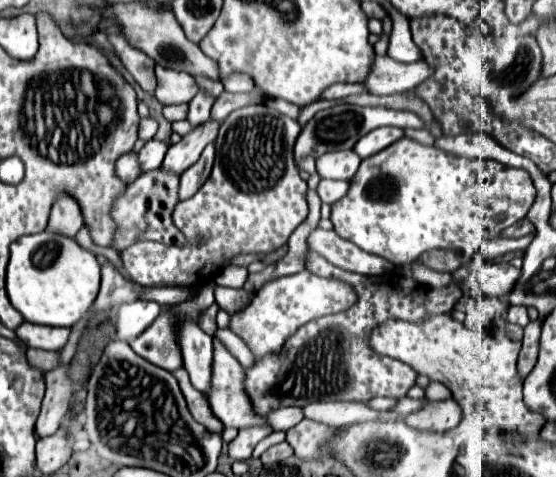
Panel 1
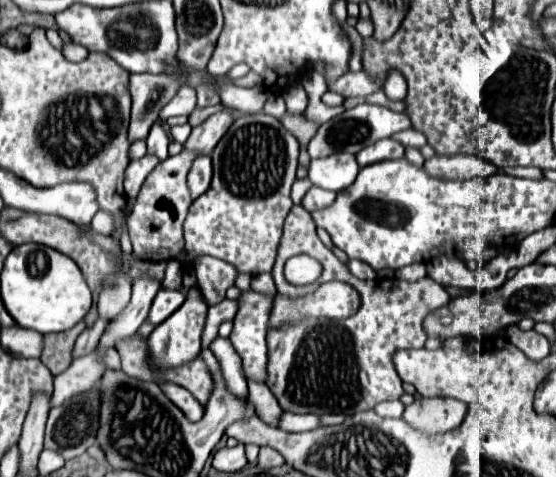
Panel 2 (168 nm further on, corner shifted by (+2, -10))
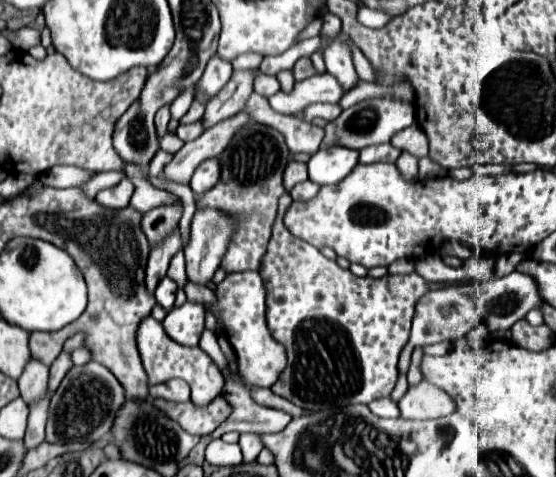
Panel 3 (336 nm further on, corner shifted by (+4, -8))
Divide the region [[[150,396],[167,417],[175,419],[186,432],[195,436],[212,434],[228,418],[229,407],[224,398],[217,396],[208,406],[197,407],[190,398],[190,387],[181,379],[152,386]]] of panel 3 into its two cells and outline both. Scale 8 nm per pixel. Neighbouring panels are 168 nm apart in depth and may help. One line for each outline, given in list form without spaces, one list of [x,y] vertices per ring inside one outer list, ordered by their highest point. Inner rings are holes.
[[[181,379],[169,380],[150,388],[150,396],[153,399],[162,399],[173,403],[187,403],[190,398],[190,387]]]
[[[220,396],[205,407],[197,407],[193,401],[173,403],[162,399],[154,399],[154,405],[166,412],[167,417],[175,419],[186,432],[200,437],[212,434],[229,413],[228,403]]]

